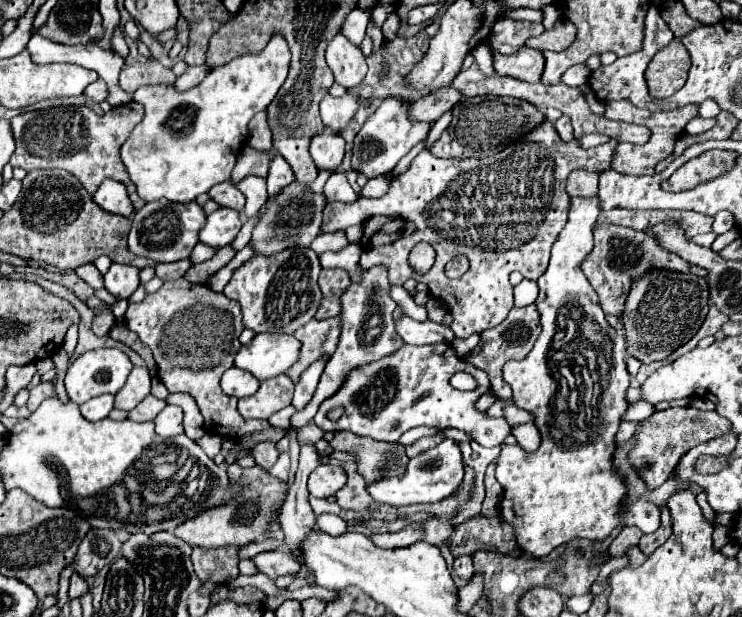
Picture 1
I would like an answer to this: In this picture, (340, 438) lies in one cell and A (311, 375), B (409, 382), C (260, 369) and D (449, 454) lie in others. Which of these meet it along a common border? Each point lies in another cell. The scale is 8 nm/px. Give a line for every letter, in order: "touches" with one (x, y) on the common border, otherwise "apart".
A: apart
B: touches (366, 436)
C: apart
D: touches (390, 476)

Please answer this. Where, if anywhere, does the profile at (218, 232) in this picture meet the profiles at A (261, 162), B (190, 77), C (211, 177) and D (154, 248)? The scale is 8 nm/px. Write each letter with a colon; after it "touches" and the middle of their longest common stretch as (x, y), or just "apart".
A: apart
B: apart
C: apart
D: touches (200, 229)

